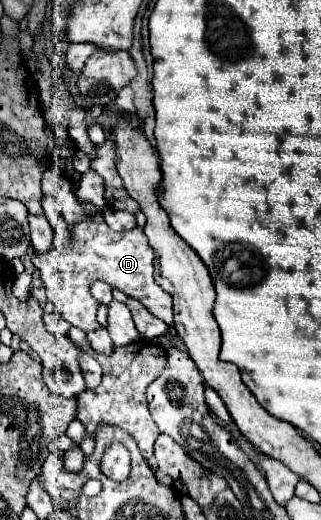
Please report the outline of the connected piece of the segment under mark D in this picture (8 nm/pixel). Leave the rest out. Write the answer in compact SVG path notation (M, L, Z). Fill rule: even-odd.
M88 215L84 223L80 223L74 229L72 235L72 247L62 251L50 251L46 255L32 257L34 267L40 271L42 281L48 289L48 299L56 305L62 319L66 319L70 325L84 329L84 331L96 331L101 328L97 322L96 314L99 303L90 294L90 283L94 279L106 281L108 285L120 289L122 293L128 293L130 297L138 299L154 317L162 319L166 325L172 325L172 301L170 293L166 293L152 277L152 261L154 251L150 249L146 235L140 227L128 231L128 233L116 233L112 231L102 215Z

